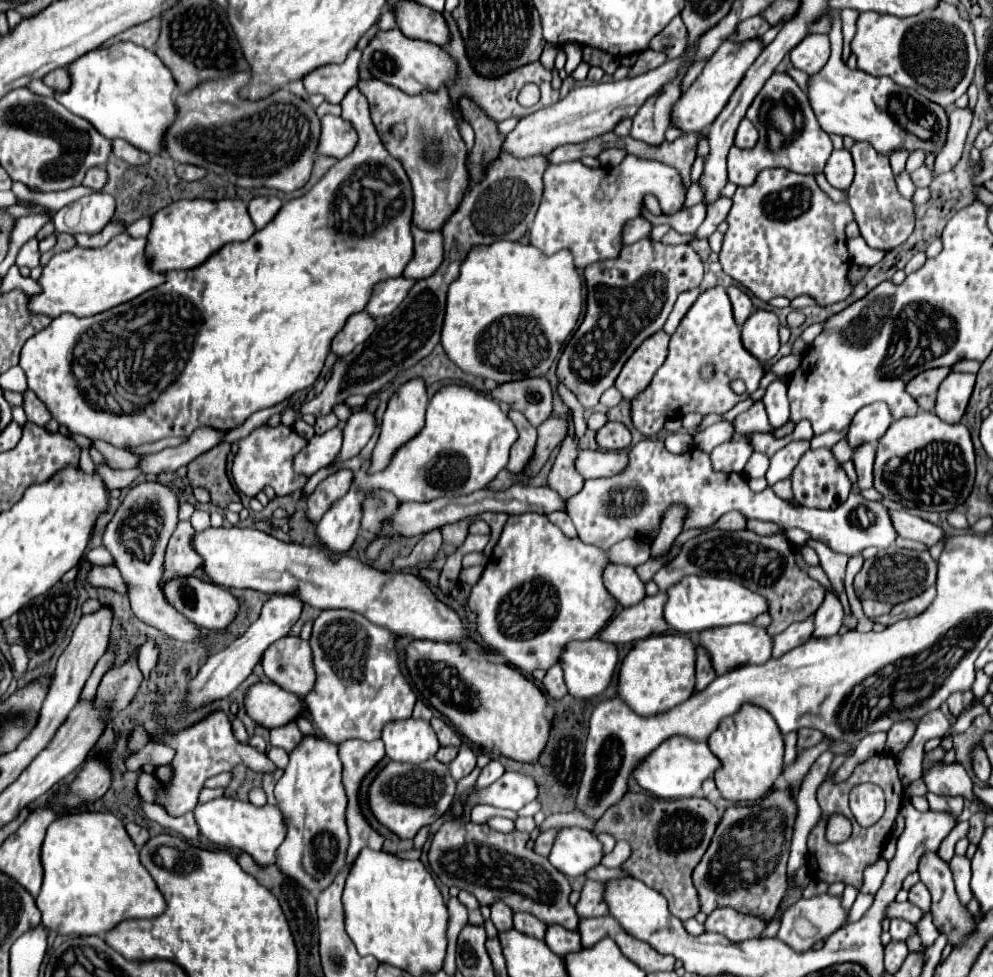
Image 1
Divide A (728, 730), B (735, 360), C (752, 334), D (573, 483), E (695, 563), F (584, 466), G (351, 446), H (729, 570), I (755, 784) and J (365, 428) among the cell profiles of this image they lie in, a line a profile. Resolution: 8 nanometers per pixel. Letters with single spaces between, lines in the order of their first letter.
A I
B
C
D
E H
F
G J

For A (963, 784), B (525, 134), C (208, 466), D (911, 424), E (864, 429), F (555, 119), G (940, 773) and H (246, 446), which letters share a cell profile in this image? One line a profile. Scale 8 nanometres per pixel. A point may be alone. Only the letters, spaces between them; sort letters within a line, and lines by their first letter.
A G
B F
C
D
E
H

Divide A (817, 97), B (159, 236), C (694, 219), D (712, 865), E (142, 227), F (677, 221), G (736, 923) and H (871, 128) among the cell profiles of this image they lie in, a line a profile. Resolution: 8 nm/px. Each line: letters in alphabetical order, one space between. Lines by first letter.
A H
B
C F
D
E
G

